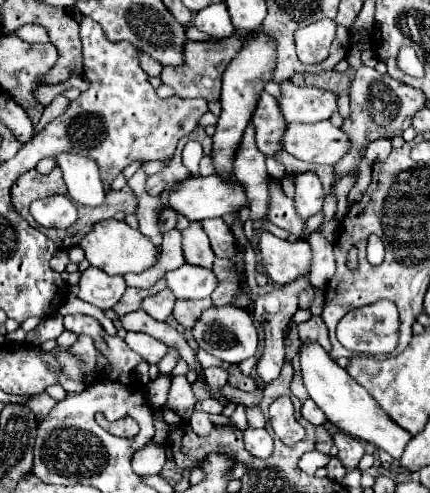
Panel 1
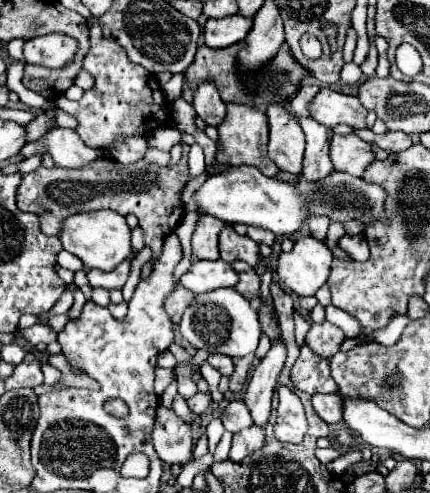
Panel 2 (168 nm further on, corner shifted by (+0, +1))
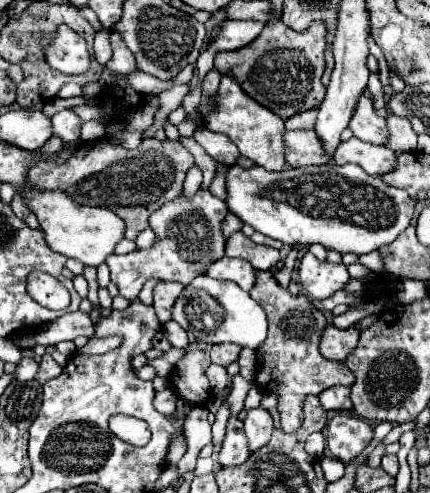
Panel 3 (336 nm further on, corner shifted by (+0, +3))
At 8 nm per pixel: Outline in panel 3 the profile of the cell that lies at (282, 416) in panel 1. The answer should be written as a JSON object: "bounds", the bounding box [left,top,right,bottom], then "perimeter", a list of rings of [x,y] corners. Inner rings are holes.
{"bounds":[249,271,353,433],"perimeter":[[[257,271],[255,275],[255,285],[253,289],[249,291],[251,297],[265,309],[267,313],[267,321],[269,321],[269,335],[267,339],[263,341],[263,347],[261,351],[265,353],[263,355],[263,363],[261,367],[257,367],[257,387],[265,393],[265,391],[273,391],[279,395],[279,413],[281,413],[281,429],[285,433],[295,433],[301,423],[303,423],[303,411],[301,411],[301,405],[303,405],[303,397],[305,395],[319,395],[321,391],[329,389],[329,387],[335,387],[335,385],[345,385],[345,387],[351,387],[353,385],[353,375],[351,371],[343,365],[343,363],[337,363],[337,361],[327,361],[325,357],[319,355],[319,337],[321,337],[321,331],[323,327],[327,327],[327,319],[325,315],[313,307],[313,303],[299,295],[299,297],[291,297],[289,291],[281,289],[271,271]]]}

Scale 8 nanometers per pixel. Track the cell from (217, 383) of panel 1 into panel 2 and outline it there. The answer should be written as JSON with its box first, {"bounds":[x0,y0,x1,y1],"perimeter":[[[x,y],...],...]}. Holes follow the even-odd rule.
{"bounds":[209,355,235,375],"perimeter":[[[209,355],[209,363],[221,373],[221,375],[231,375],[235,365],[233,365],[233,359],[231,357],[225,357],[225,355]]]}

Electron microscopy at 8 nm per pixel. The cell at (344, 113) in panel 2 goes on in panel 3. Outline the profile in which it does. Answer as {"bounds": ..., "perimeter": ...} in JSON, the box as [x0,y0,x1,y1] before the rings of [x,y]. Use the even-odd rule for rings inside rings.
{"bounds":[349,95,387,145],"perimeter":[[[361,95],[357,101],[357,107],[353,111],[353,119],[349,121],[349,129],[361,141],[385,145],[385,139],[387,139],[385,119],[375,113],[371,99],[367,99],[365,95]]]}

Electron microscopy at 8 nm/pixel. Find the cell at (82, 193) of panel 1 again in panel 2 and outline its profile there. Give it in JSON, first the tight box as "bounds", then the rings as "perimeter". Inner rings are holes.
{"bounds":[19,125,103,167],"perimeter":[[[59,125],[37,141],[27,143],[19,155],[31,157],[37,153],[49,153],[57,167],[83,167],[103,155],[97,149],[89,149],[73,129],[63,129]]]}

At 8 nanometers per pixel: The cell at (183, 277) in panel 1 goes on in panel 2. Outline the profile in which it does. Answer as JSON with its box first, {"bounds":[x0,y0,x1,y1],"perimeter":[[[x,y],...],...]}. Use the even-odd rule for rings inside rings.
{"bounds":[179,259,239,293],"perimeter":[[[217,259],[217,261],[195,261],[191,269],[181,277],[179,285],[191,289],[193,293],[207,293],[219,287],[235,287],[239,281],[237,271]]]}

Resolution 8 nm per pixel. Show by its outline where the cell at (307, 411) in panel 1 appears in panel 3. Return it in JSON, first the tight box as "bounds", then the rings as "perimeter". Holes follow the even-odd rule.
{"bounds":[321,387,351,411],"perimeter":[[[331,387],[325,389],[321,395],[321,405],[325,411],[349,411],[351,399],[349,399],[349,387]]]}

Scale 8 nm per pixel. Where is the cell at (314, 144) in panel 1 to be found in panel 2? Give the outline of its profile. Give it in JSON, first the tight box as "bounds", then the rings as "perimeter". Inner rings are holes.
{"bounds":[331,133,375,177],"perimeter":[[[355,133],[351,135],[333,135],[331,141],[331,161],[337,171],[347,171],[361,177],[363,171],[373,163],[375,155],[369,143],[361,141]]]}

